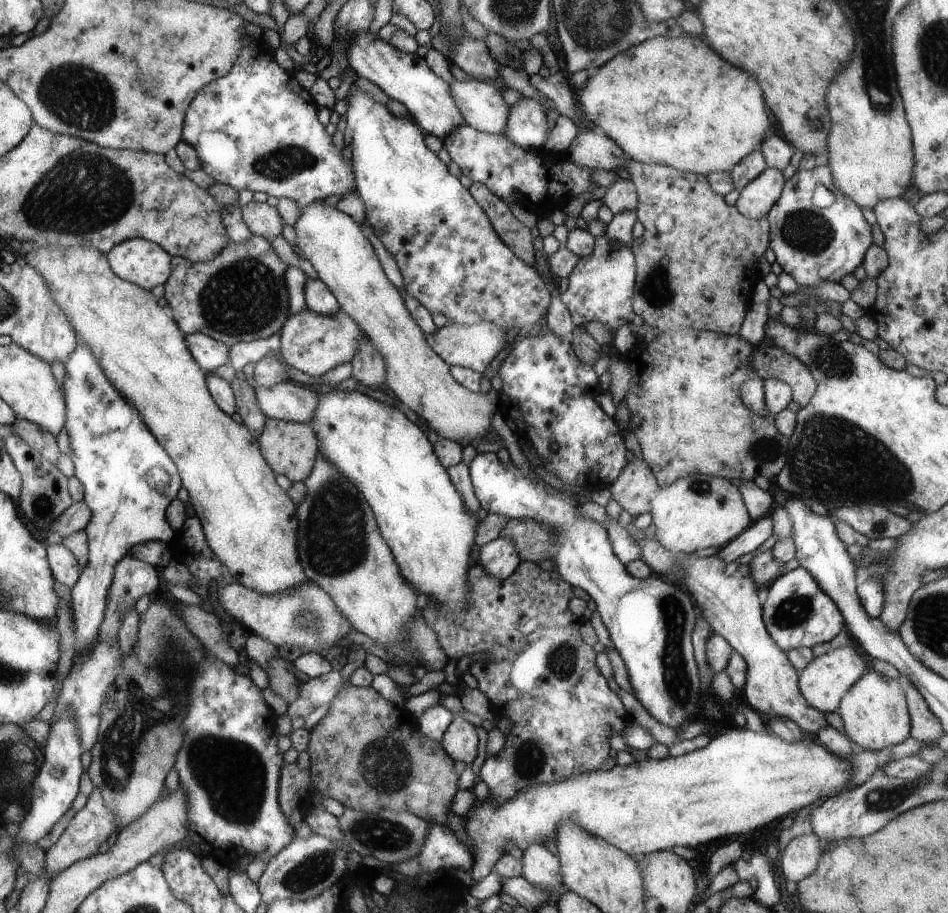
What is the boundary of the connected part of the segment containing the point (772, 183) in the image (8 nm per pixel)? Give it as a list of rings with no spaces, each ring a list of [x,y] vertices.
[[[766,167],[752,182],[741,188],[735,205],[750,219],[764,218],[779,201],[784,185],[782,172]]]

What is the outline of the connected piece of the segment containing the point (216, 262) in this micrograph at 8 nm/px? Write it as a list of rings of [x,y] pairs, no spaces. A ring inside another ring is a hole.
[[[252,233],[252,238],[248,238],[246,242],[232,241],[231,245],[210,262],[195,263],[182,256],[173,256],[170,266],[170,278],[164,283],[164,296],[175,321],[186,336],[201,332],[231,347],[239,342],[271,337],[283,328],[286,318],[290,316],[288,292],[284,282],[284,272],[288,270],[289,264],[284,264],[272,252],[272,246],[262,236]]]

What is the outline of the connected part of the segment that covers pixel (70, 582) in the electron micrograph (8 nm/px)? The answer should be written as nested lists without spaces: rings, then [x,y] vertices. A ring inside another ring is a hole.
[[[56,543],[48,545],[48,558],[55,573],[56,582],[71,589],[78,582],[82,572],[82,566],[78,564],[76,556],[63,544]]]

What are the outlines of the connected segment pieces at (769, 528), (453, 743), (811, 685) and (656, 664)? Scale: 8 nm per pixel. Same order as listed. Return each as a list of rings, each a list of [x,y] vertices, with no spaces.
[[[769,516],[753,521],[743,533],[740,533],[734,541],[730,541],[728,546],[721,547],[717,555],[720,562],[734,562],[740,556],[754,552],[773,535],[773,522]]]
[[[455,713],[440,744],[453,761],[468,764],[476,758],[478,736],[476,736],[474,726]]]
[[[851,644],[832,649],[818,658],[814,657],[810,664],[799,672],[799,690],[816,710],[823,711],[824,714],[836,712],[840,708],[843,697],[860,680],[866,668],[868,668],[866,660]]]
[[[477,453],[473,459],[474,460],[472,460],[472,463],[469,466],[469,475],[472,483],[472,490],[474,491],[476,498],[478,498],[481,508],[486,510],[486,512],[490,512],[490,514],[502,514],[504,518],[532,518],[532,520],[540,520],[542,524],[546,524],[546,526],[550,528],[550,532],[556,534],[556,546],[554,546],[554,550],[552,550],[554,554],[552,554],[551,560],[552,564],[554,564],[554,571],[559,574],[564,582],[571,583],[572,586],[576,586],[576,588],[582,588],[582,590],[584,590],[584,592],[586,592],[586,594],[588,594],[588,596],[596,603],[598,614],[600,614],[600,618],[602,619],[604,626],[606,626],[619,656],[622,657],[622,660],[624,661],[624,666],[628,673],[628,680],[630,680],[632,690],[634,690],[634,696],[657,722],[670,728],[674,728],[674,730],[678,730],[680,726],[684,726],[682,722],[684,722],[686,718],[690,718],[694,712],[698,712],[698,702],[700,702],[700,694],[702,694],[699,664],[695,656],[694,643],[690,642],[690,634],[692,634],[692,630],[695,630],[696,624],[696,614],[694,614],[694,604],[692,604],[692,600],[690,600],[690,594],[688,594],[686,590],[683,590],[678,584],[664,579],[659,575],[648,576],[648,578],[645,579],[630,576],[630,574],[626,572],[626,565],[622,564],[622,562],[616,558],[616,553],[612,550],[612,544],[610,544],[611,537],[608,530],[604,528],[602,524],[598,524],[598,522],[588,518],[588,516],[578,514],[576,503],[572,502],[572,499],[568,498],[566,494],[556,492],[554,488],[550,488],[548,483],[538,476],[534,470],[530,472],[530,474],[524,474],[523,470],[514,466],[514,463],[506,464],[506,466],[504,466],[500,461],[500,458],[496,456],[496,453]]]

